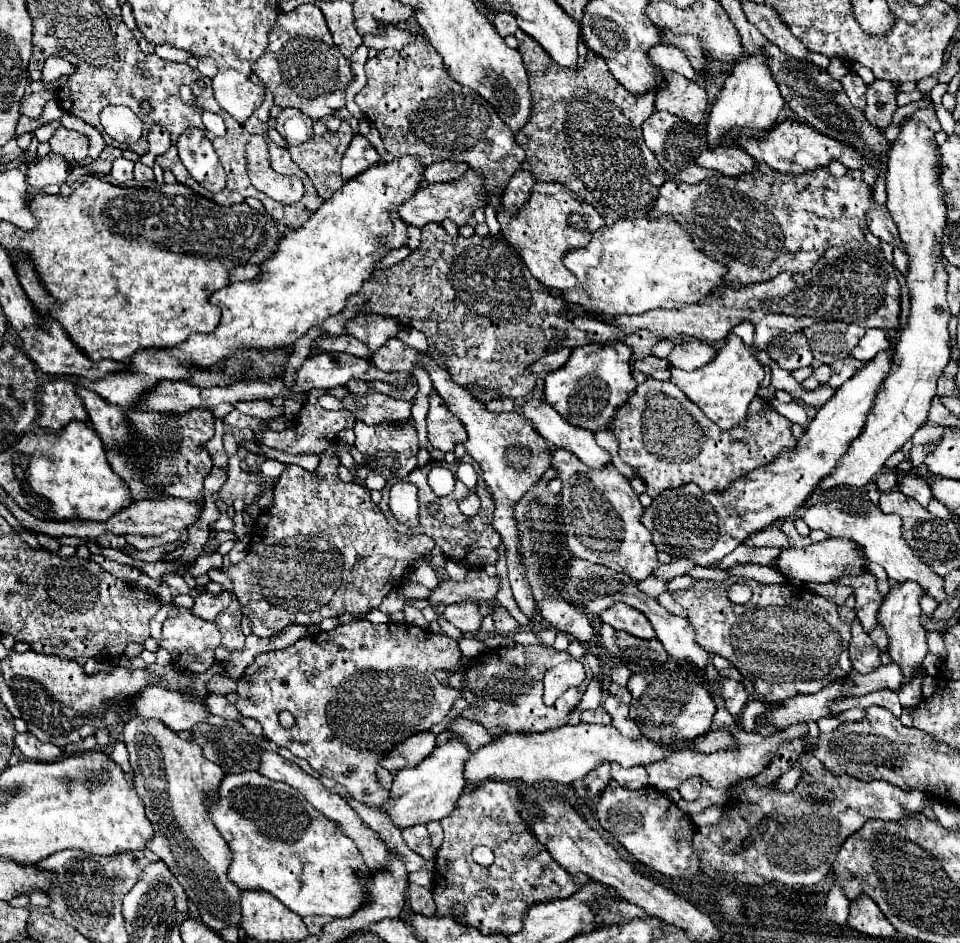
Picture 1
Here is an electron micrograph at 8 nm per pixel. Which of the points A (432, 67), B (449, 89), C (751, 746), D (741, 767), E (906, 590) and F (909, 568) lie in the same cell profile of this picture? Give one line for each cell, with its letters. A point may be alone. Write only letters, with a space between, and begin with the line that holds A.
A B
C D
E
F

